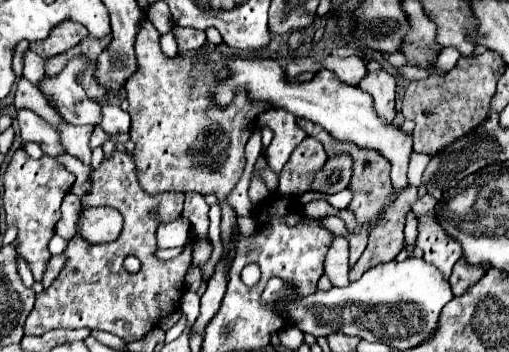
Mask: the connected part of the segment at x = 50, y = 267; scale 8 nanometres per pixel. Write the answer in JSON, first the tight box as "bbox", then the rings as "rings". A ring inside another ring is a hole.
{"bbox":[42,256,64,288],"rings":[[[50,256],[50,260],[48,260],[48,264],[46,264],[46,270],[44,270],[44,276],[42,276],[42,284],[44,284],[44,288],[48,288],[50,284],[52,284],[52,280],[58,276],[58,272],[60,272],[60,268],[64,266],[64,256]]]}

